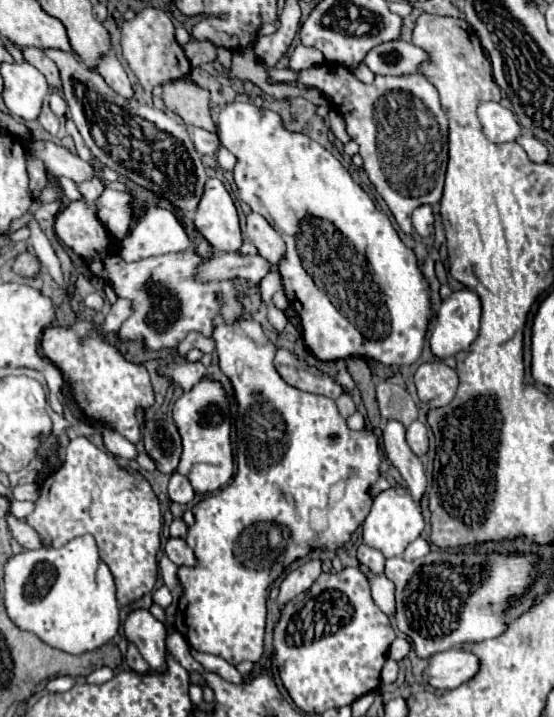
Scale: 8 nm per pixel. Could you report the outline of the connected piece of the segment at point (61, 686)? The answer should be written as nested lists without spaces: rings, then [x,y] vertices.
[[[56,677],[56,679],[50,679],[46,689],[50,693],[62,693],[62,691],[68,691],[70,687],[74,685],[74,679],[72,677]]]

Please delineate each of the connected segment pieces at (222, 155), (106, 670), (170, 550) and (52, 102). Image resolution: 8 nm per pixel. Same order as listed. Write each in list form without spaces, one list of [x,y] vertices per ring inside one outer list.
[[[220,147],[218,151],[218,165],[222,167],[222,171],[232,171],[236,163],[236,157],[232,157],[232,153],[228,153],[228,149]]]
[[[104,666],[100,669],[93,671],[89,676],[86,677],[88,684],[102,684],[109,681],[114,677],[114,672],[111,668]]]
[[[170,539],[166,543],[166,555],[170,557],[172,563],[176,563],[178,567],[196,567],[196,555],[194,551],[188,547],[188,543],[184,539]]]
[[[52,92],[49,98],[49,105],[56,116],[64,116],[67,103],[58,92]]]

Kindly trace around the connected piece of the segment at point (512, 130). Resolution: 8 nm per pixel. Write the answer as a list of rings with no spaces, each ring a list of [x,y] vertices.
[[[496,101],[480,103],[478,105],[478,119],[482,123],[484,135],[492,143],[514,141],[520,135],[520,125],[516,121],[516,115]]]

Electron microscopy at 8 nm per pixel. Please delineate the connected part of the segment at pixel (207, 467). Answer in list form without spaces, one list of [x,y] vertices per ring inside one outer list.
[[[202,379],[174,403],[174,421],[182,435],[182,457],[178,473],[188,477],[198,495],[218,491],[234,475],[234,457],[230,447],[230,407],[220,383]]]

